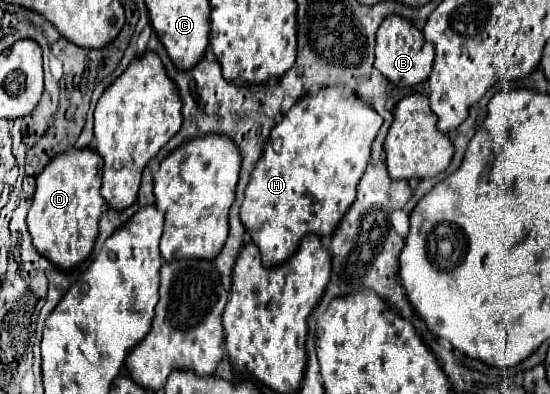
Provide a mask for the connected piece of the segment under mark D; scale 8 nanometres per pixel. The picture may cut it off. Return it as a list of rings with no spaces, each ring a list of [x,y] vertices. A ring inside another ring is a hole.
[[[72,148],[58,158],[52,158],[38,176],[26,222],[36,250],[60,270],[70,270],[78,262],[86,260],[94,248],[98,220],[104,206],[100,182],[102,158],[92,148]]]

